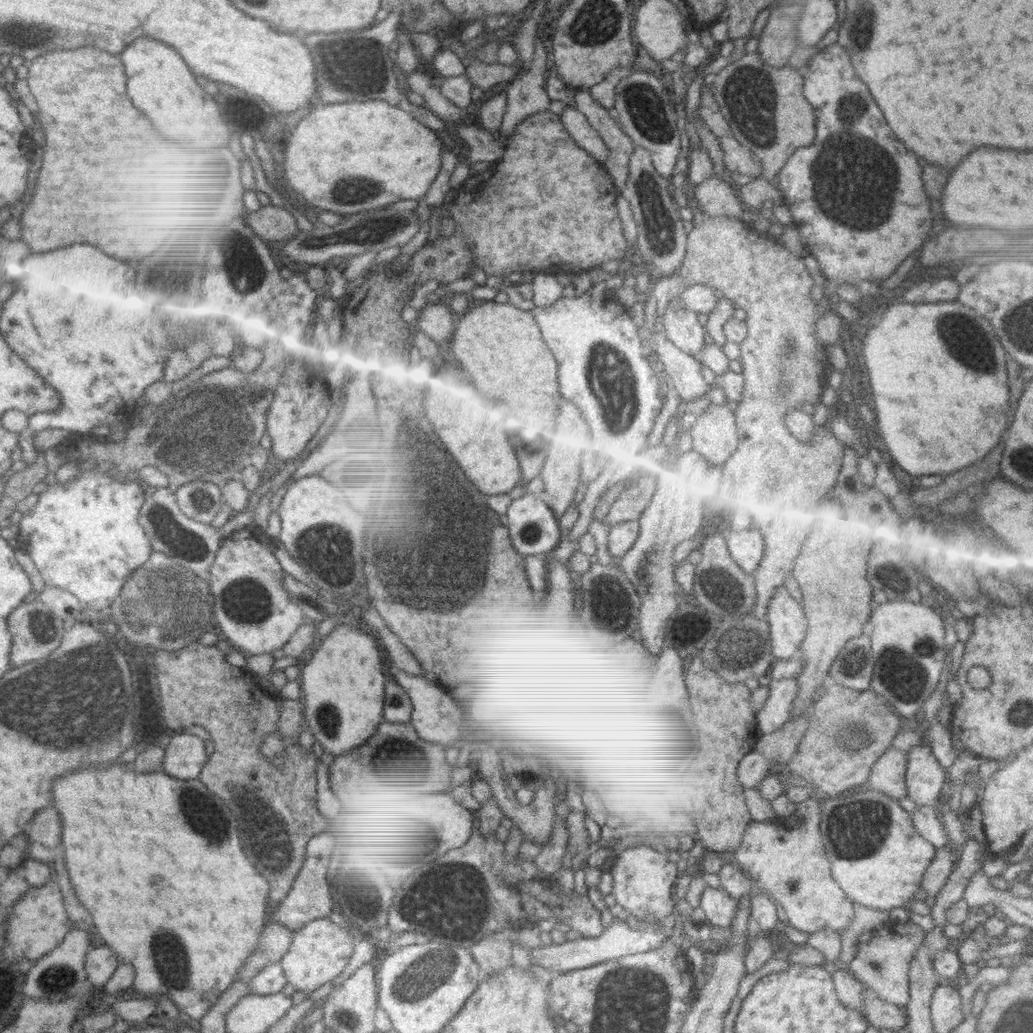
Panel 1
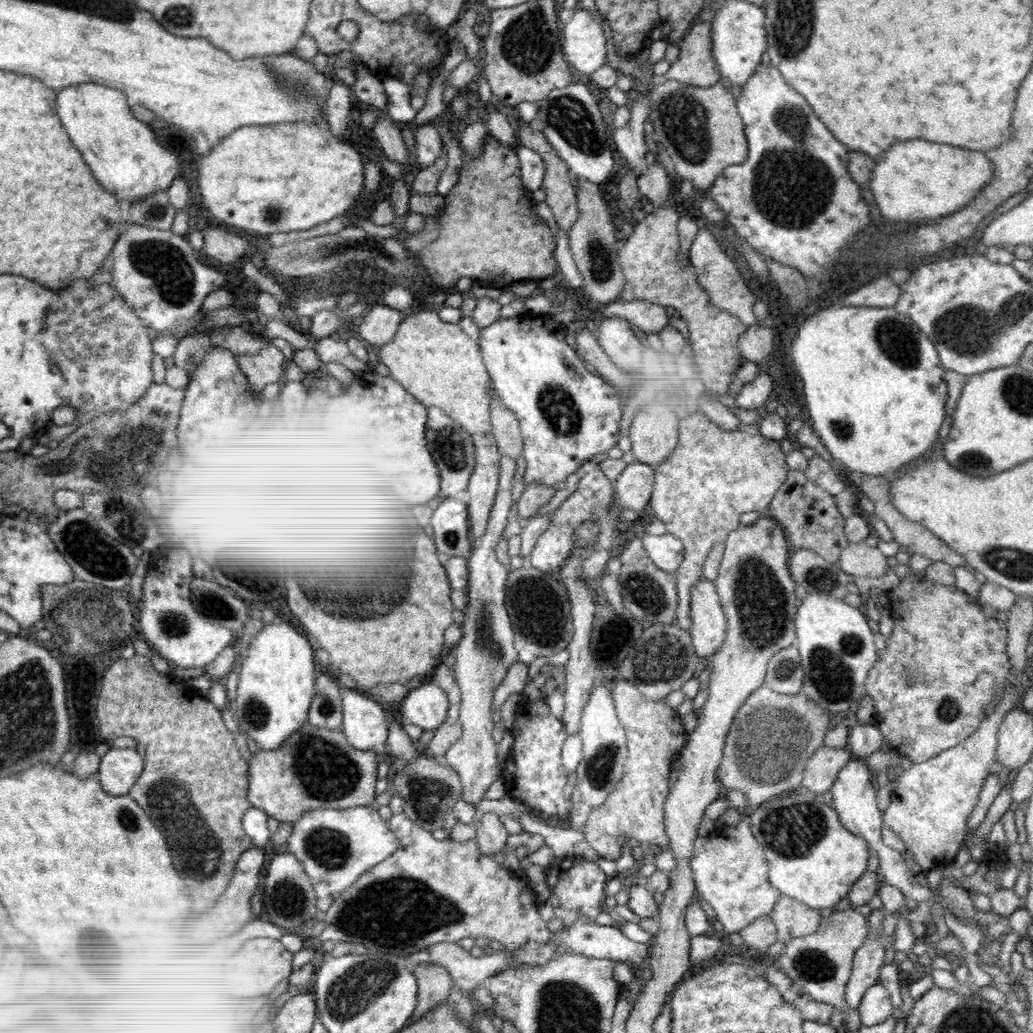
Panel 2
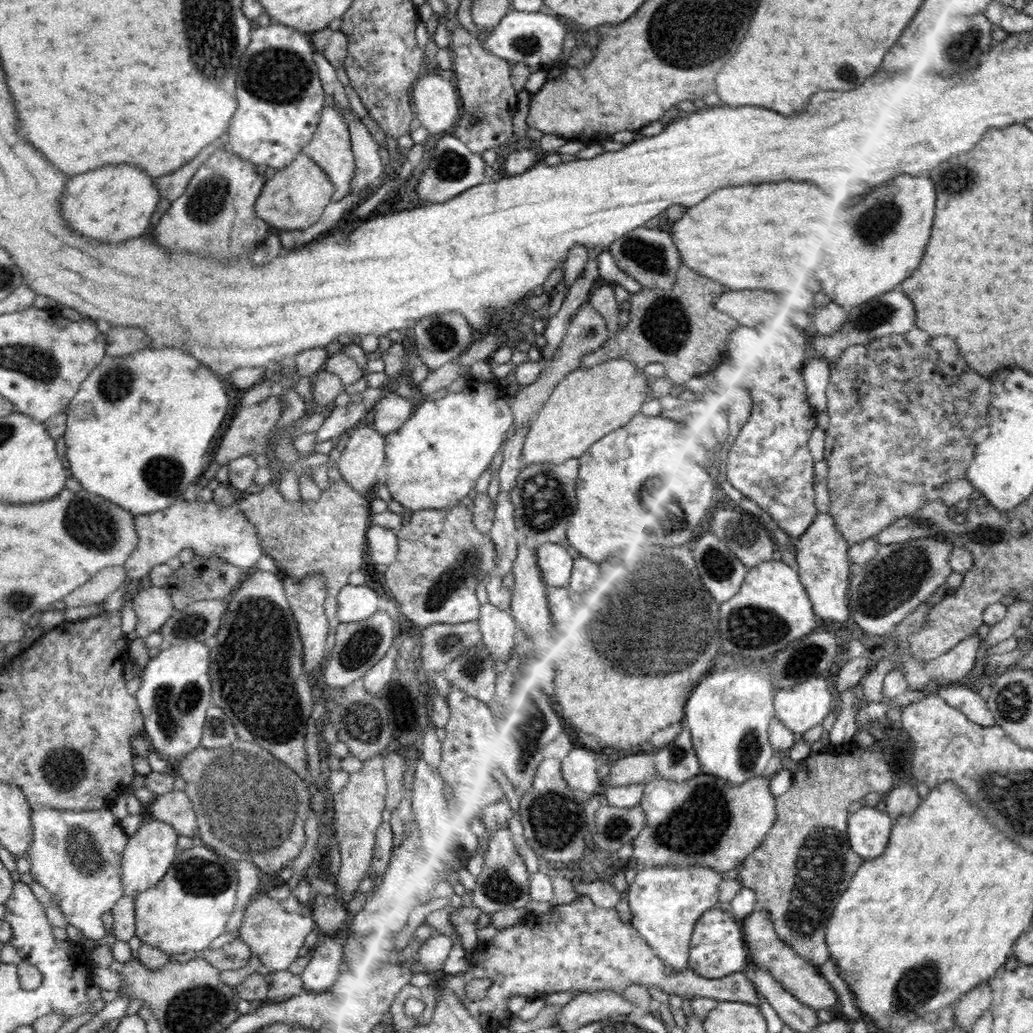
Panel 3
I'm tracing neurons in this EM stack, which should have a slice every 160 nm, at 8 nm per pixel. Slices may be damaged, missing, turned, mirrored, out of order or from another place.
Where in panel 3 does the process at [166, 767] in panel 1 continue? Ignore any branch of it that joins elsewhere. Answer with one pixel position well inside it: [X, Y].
[868, 830]

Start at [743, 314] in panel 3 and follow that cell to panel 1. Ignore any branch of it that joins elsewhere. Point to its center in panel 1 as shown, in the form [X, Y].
[271, 224]

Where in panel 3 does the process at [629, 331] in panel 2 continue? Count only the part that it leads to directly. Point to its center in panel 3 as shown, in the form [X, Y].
[387, 416]

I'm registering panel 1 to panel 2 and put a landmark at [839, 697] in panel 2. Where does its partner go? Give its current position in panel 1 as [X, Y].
[909, 696]

